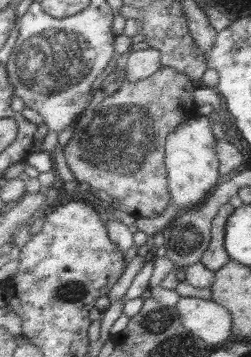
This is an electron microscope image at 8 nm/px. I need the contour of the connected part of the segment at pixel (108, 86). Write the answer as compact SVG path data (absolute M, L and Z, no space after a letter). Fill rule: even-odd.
M161 66L153 75L136 82L126 78L126 69L109 72L89 105L79 115L73 136L64 146L67 165L75 180L86 186L95 197L107 202L111 208L139 217L155 218L171 202L168 189L168 172L165 164L166 137L181 122L198 114L193 102L195 80L176 69Z

